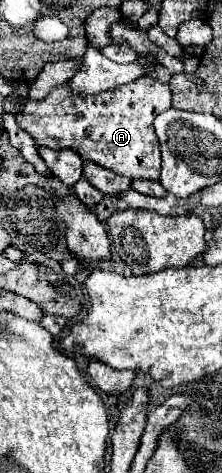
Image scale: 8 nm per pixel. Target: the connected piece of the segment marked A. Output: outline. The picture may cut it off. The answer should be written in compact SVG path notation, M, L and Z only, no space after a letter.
M153 77L109 89L97 95L75 95L67 83L51 89L43 101L27 101L17 123L41 147L73 149L85 161L97 163L129 179L159 179L161 149L153 119L171 107L171 89Z

